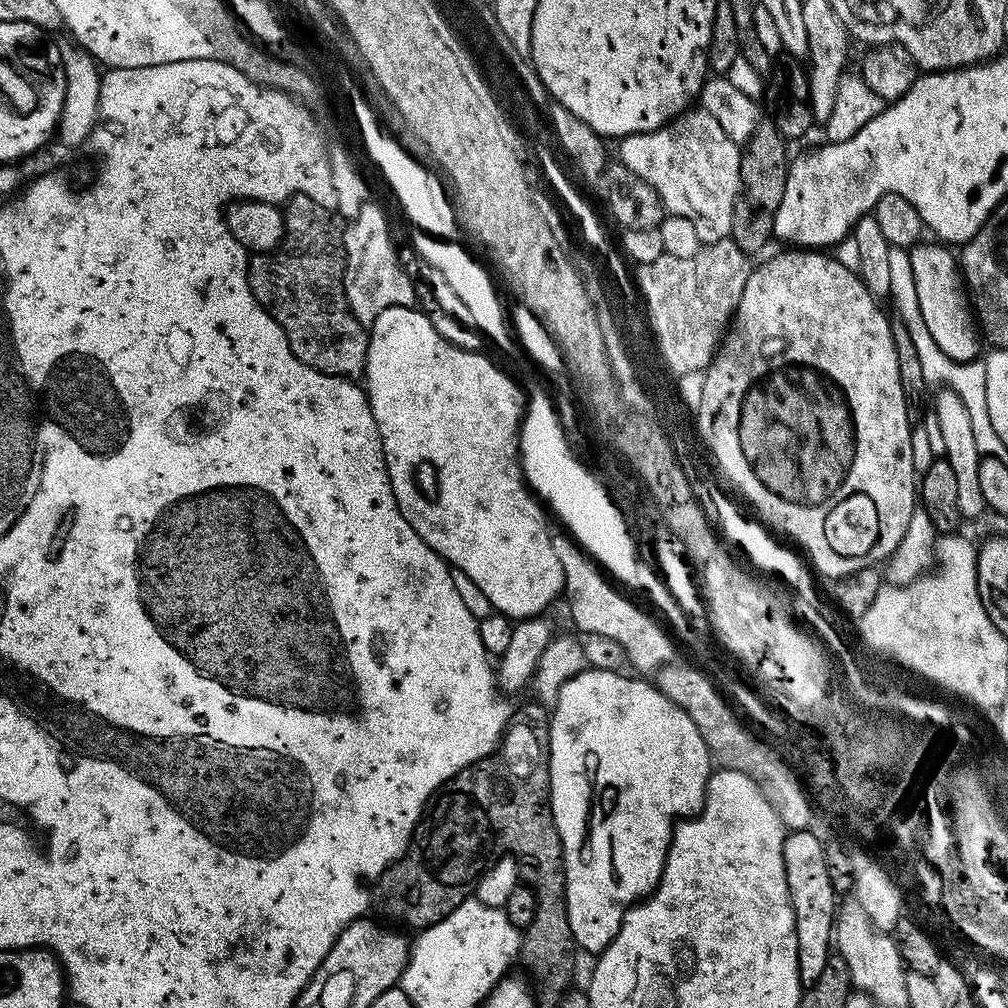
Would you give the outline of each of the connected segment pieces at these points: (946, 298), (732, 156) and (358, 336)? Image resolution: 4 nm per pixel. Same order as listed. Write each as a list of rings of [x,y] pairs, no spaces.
[[[917,243],[908,254],[910,270],[914,270],[914,290],[918,290],[918,306],[922,310],[922,322],[926,322],[930,338],[938,342],[938,350],[942,350],[946,358],[963,364],[968,360],[977,359],[981,355],[982,336],[974,319],[974,308],[970,303],[957,257],[953,249],[943,243],[924,243]]]
[[[703,110],[685,111],[668,121],[664,127],[653,132],[633,132],[619,141],[619,163],[628,171],[642,178],[662,198],[667,215],[690,218],[698,229],[701,245],[713,244],[726,240],[732,234],[732,215],[736,205],[736,197],[740,194],[740,153],[741,145],[730,140],[726,131],[718,124],[713,115]]]
[[[306,194],[290,197],[283,205],[282,211],[284,213],[284,238],[281,240],[280,245],[273,252],[262,252],[253,255],[249,259],[248,281],[250,282],[250,290],[259,304],[271,314],[274,322],[278,322],[278,326],[282,326],[282,330],[286,334],[286,342],[290,342],[290,350],[294,354],[294,358],[298,358],[306,366],[310,366],[327,376],[342,376],[345,380],[359,381],[364,376],[364,367],[368,364],[368,338],[370,332],[369,329],[362,326],[362,322],[358,322],[358,318],[354,318],[354,314],[350,310],[350,302],[346,298],[346,290],[344,289],[344,259],[346,258],[346,250],[344,249],[345,225],[341,223],[337,213],[333,209],[327,208],[324,204],[314,202],[314,198],[310,198]]]

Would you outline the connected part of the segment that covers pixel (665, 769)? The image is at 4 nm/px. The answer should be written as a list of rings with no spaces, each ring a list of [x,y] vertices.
[[[588,668],[580,672],[573,680],[568,680],[558,694],[554,711],[551,713],[552,729],[550,730],[550,786],[552,787],[552,813],[558,826],[558,834],[564,847],[564,869],[566,870],[566,906],[570,918],[570,930],[576,939],[577,949],[584,948],[591,954],[599,954],[610,946],[624,921],[624,913],[633,904],[652,895],[656,884],[662,878],[668,848],[672,845],[674,825],[696,815],[704,807],[704,791],[708,778],[714,771],[714,761],[709,753],[698,726],[670,698],[666,698],[655,683],[637,678],[635,675],[624,676],[623,671],[603,672],[597,668]]]

